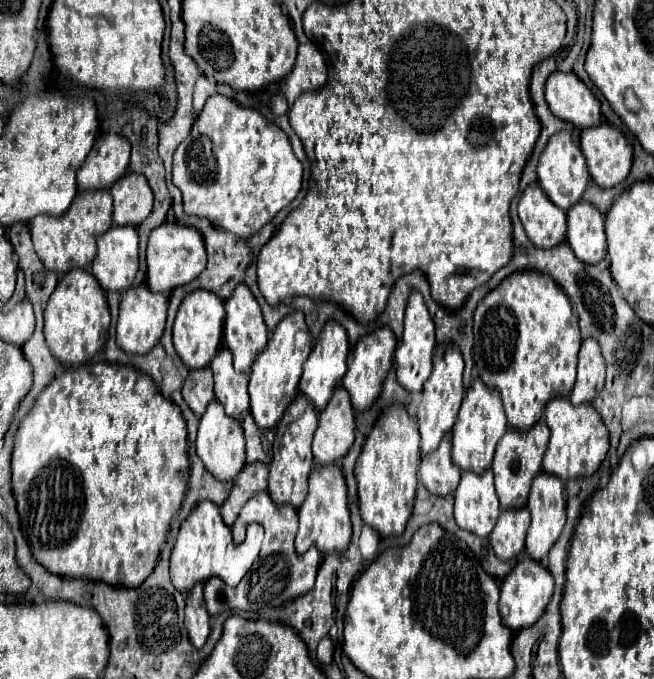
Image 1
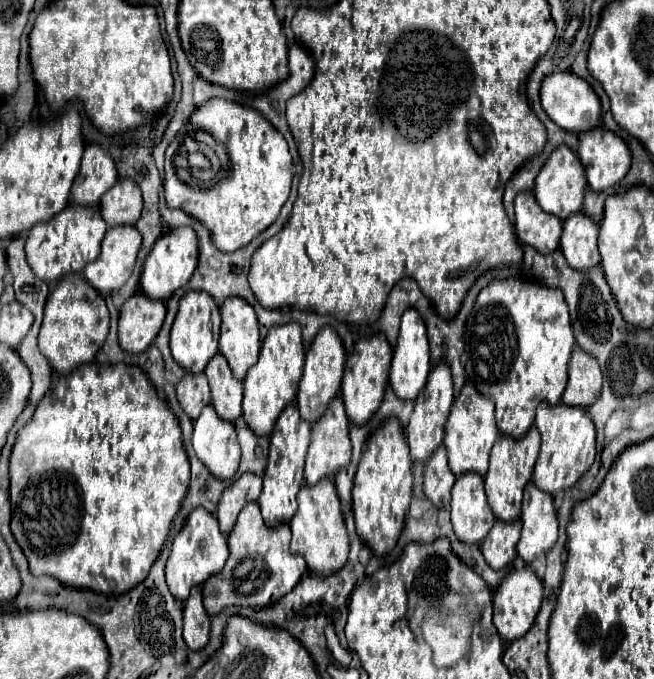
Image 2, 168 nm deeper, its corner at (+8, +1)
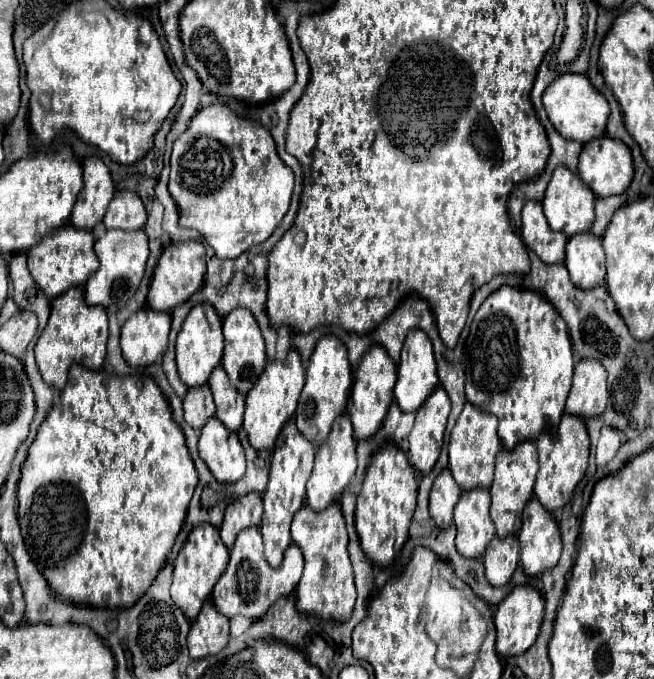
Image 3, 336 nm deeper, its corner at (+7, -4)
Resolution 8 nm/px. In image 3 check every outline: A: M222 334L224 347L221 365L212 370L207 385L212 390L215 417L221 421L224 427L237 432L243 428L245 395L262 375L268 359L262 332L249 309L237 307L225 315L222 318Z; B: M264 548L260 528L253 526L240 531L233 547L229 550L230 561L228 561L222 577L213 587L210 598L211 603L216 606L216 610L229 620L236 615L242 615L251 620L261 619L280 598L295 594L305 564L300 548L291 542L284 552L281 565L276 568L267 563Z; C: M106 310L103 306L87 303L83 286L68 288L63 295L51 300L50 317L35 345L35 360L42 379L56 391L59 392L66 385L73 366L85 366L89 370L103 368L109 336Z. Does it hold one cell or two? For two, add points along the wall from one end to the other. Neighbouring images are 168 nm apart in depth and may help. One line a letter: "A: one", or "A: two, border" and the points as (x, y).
A: two, border (221, 365), (229, 382), (244, 396)
B: one
C: one

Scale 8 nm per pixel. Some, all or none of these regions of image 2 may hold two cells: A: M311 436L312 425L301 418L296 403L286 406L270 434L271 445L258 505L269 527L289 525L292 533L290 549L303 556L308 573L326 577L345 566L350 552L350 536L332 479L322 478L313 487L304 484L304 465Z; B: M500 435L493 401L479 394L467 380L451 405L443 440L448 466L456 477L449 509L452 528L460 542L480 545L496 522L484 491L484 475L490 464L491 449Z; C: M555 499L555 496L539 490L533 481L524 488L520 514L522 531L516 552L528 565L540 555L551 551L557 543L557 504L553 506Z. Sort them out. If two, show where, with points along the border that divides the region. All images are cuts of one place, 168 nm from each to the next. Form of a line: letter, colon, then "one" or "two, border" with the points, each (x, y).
A: two, border (303, 483), (296, 494), (297, 507), (288, 524)
B: two, border (456, 477), (468, 471), (473, 471), (483, 477)
C: one

